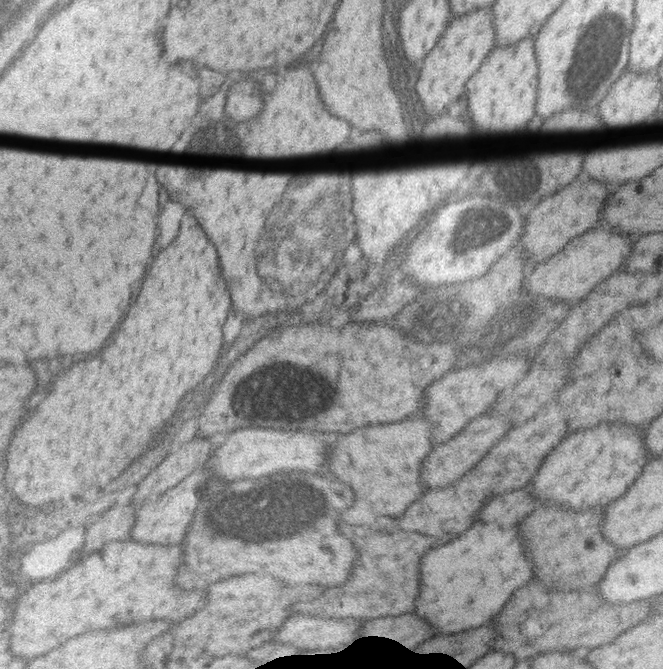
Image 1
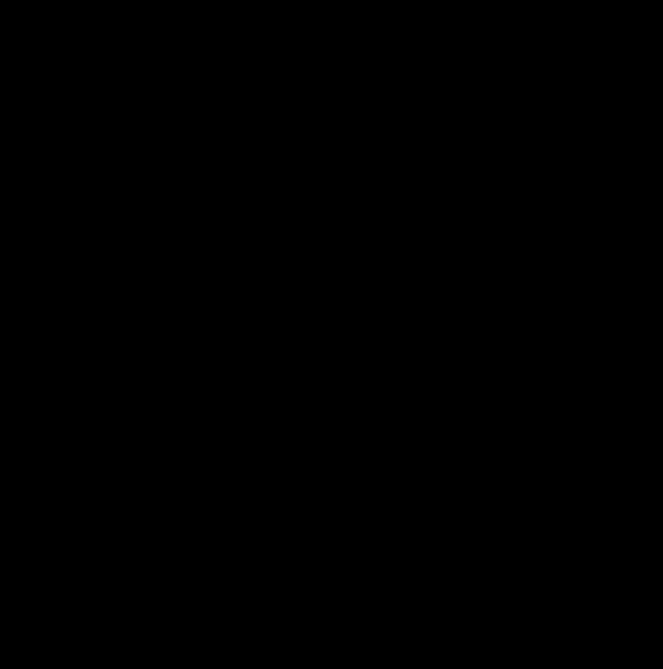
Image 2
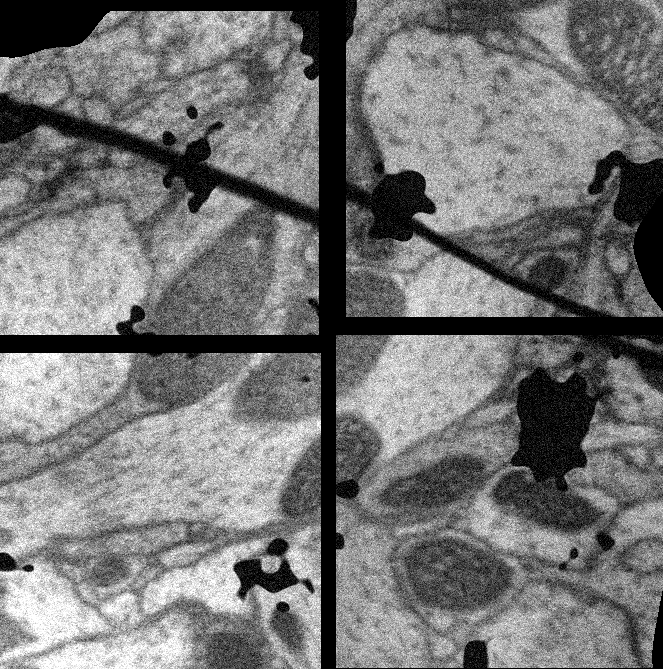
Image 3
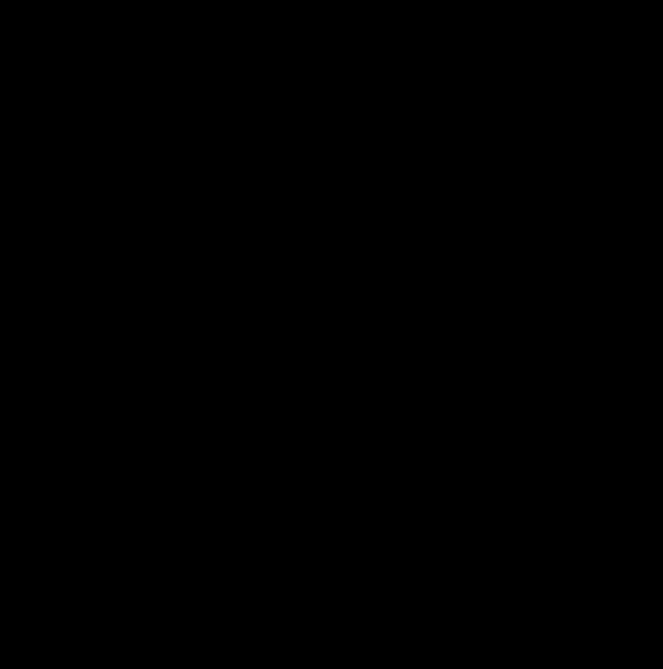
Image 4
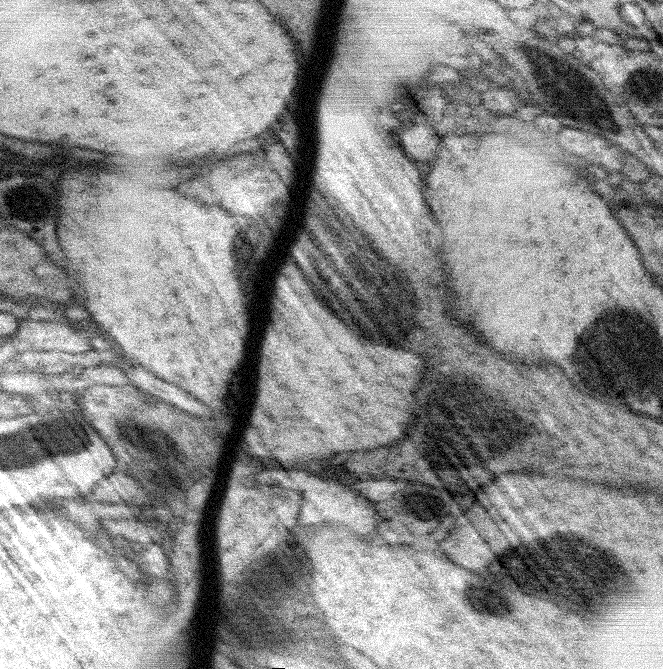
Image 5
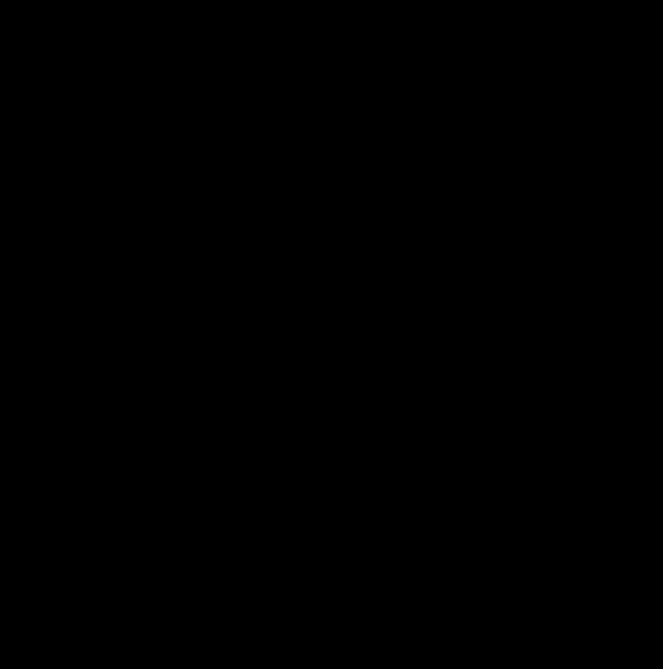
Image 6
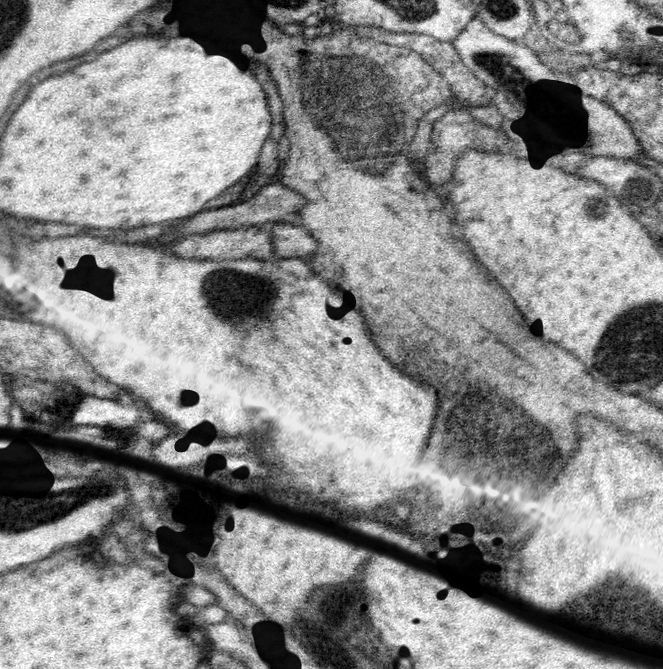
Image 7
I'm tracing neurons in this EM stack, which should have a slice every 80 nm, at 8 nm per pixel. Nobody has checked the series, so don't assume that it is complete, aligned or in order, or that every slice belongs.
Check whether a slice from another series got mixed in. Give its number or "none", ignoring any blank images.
1

